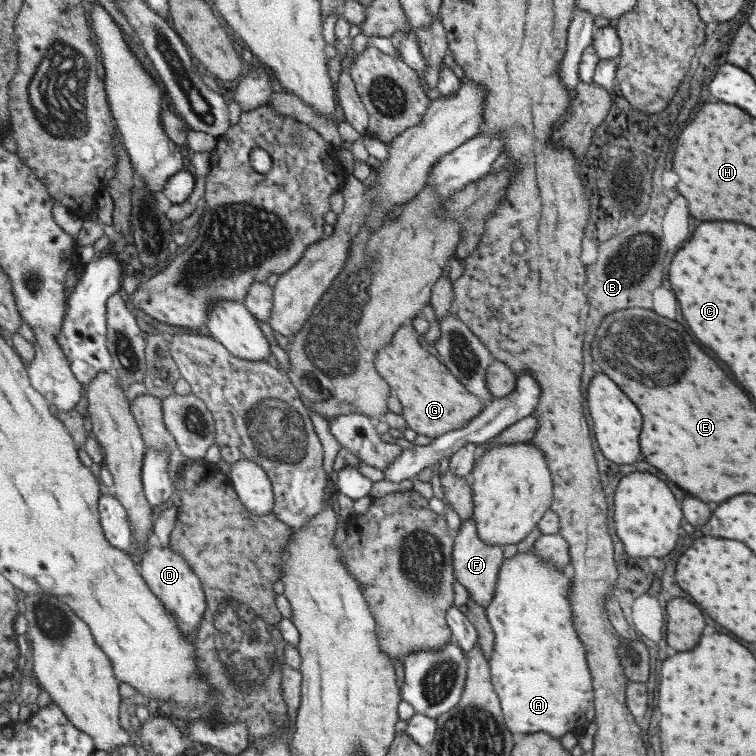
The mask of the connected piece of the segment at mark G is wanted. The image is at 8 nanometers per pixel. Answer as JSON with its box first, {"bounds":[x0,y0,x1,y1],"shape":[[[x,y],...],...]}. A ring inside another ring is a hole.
{"bounds":[377,323,484,438],"shape":[[[410,323],[397,330],[391,344],[377,352],[377,372],[385,376],[401,406],[408,428],[418,434],[437,438],[442,434],[457,430],[471,422],[484,410],[484,403],[475,396],[467,385],[455,376],[448,365],[439,359],[433,349],[419,340],[417,329]]]}

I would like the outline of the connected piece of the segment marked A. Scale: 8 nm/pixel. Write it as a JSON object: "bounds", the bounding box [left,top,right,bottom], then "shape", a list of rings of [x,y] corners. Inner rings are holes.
{"bounds":[486,549,594,739],"shape":[[[533,549],[527,550],[527,552],[517,553],[514,557],[505,559],[501,567],[495,598],[486,608],[487,618],[489,618],[489,622],[496,634],[494,651],[489,659],[492,665],[492,683],[495,685],[496,691],[500,696],[501,704],[503,704],[503,712],[507,716],[505,720],[509,730],[512,730],[513,733],[521,732],[527,735],[536,732],[546,732],[559,739],[561,736],[565,736],[567,732],[578,733],[579,730],[583,730],[593,720],[594,696],[593,688],[591,688],[591,675],[587,666],[585,647],[581,642],[581,637],[574,623],[572,600],[570,599],[572,584],[573,577],[570,571],[563,572],[545,561],[541,562],[541,558],[537,556],[537,552]]]}

